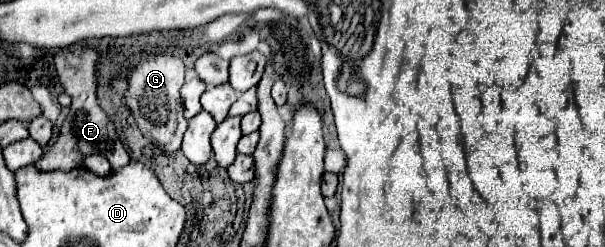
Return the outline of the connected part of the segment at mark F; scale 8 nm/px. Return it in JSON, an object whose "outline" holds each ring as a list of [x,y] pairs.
{"outline":[[[84,47],[78,55],[72,53],[70,49],[58,51],[54,55],[56,61],[56,71],[60,77],[60,83],[64,87],[64,91],[72,97],[72,107],[70,113],[60,129],[60,137],[56,141],[56,145],[36,163],[38,171],[70,171],[74,167],[80,167],[84,153],[96,153],[102,155],[110,161],[112,169],[120,169],[124,165],[128,165],[130,157],[114,129],[114,123],[108,119],[108,115],[104,113],[104,109],[98,105],[98,97],[96,97],[96,65],[98,65],[98,51],[92,47]]]}

